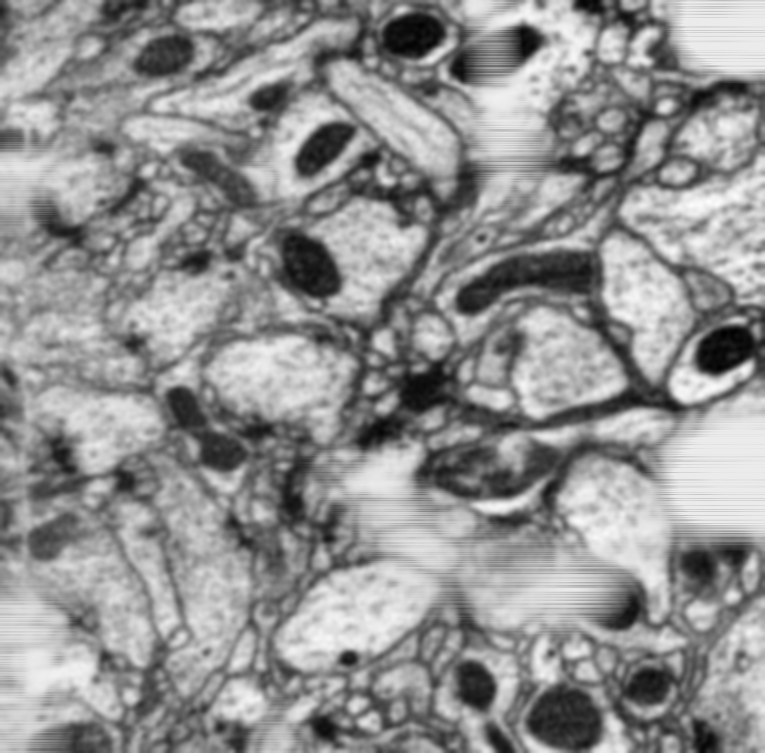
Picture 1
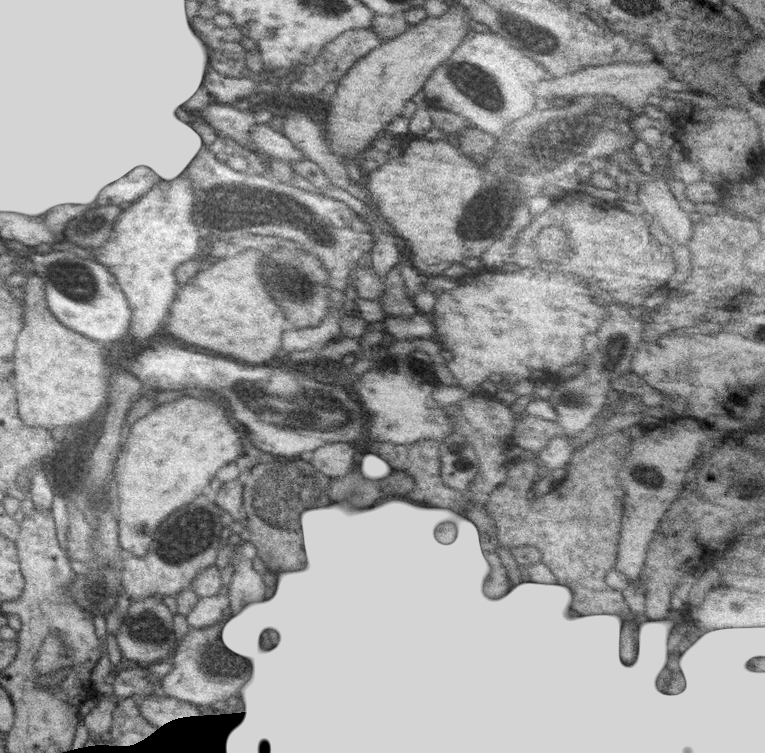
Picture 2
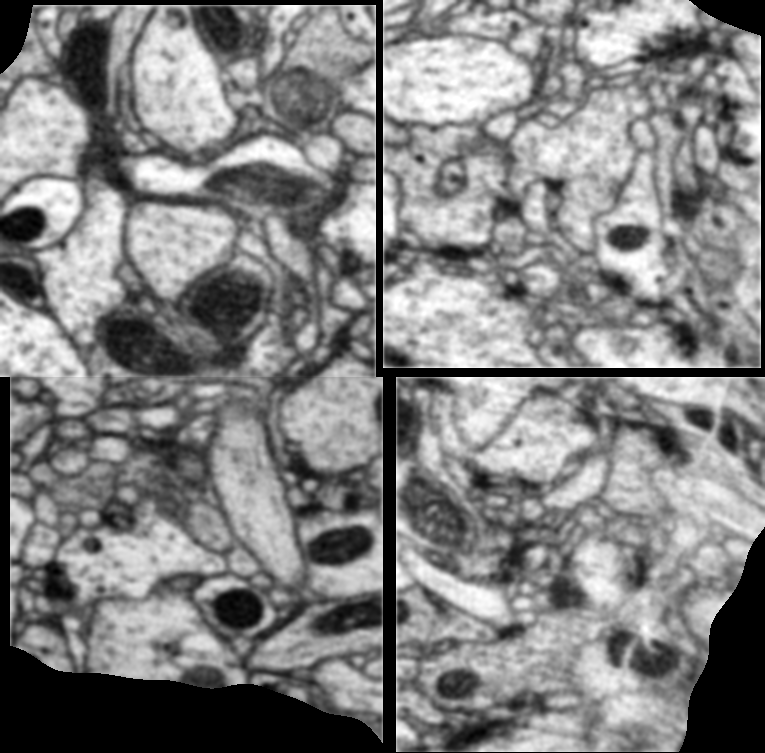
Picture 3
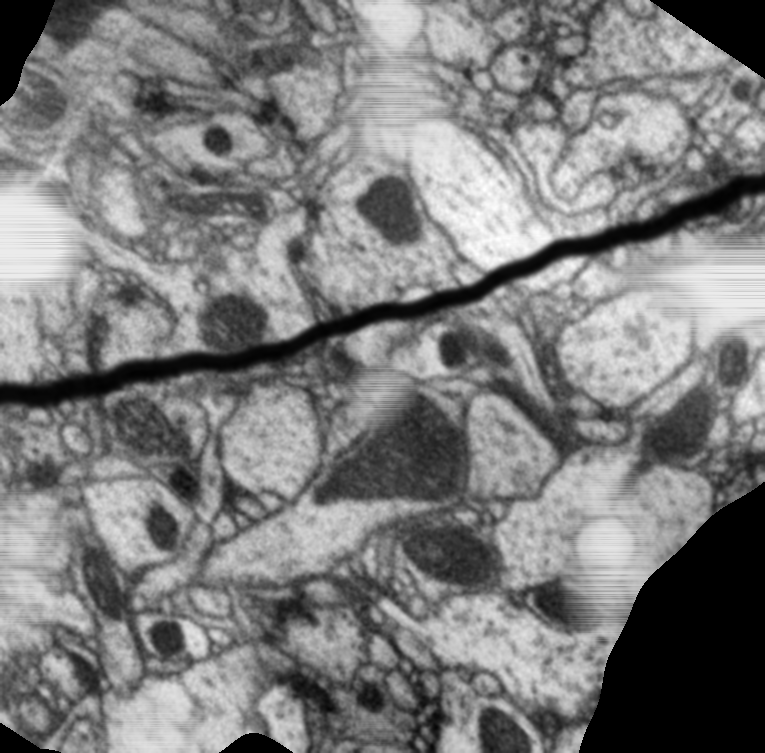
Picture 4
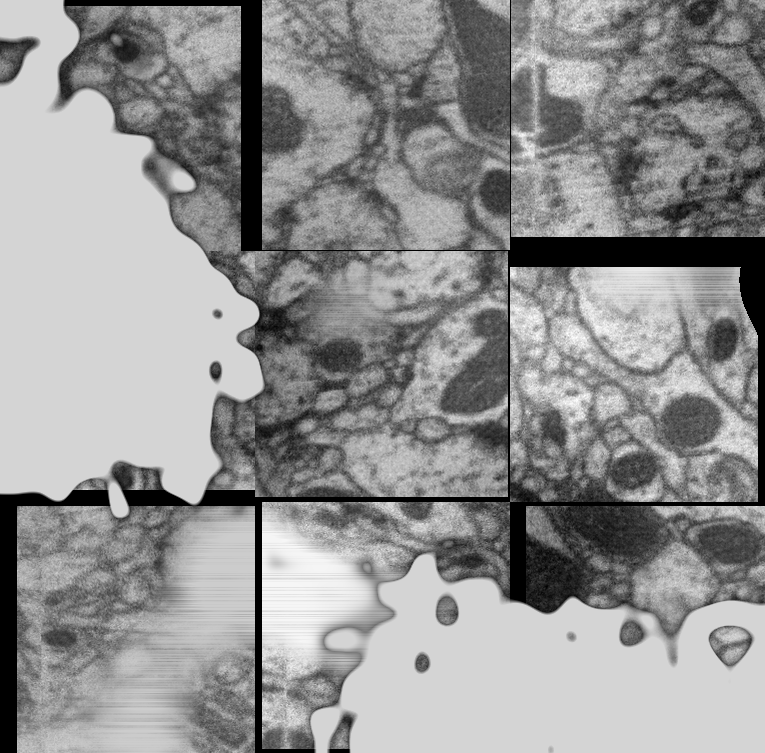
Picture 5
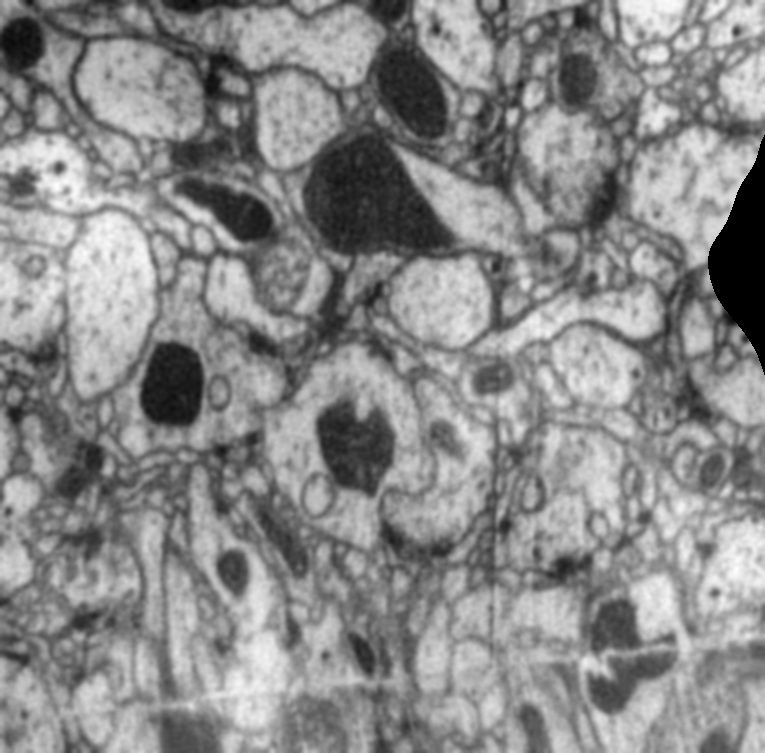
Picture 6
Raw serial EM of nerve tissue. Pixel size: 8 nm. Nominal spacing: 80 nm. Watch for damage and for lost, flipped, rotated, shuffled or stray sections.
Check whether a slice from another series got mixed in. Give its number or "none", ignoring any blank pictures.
none

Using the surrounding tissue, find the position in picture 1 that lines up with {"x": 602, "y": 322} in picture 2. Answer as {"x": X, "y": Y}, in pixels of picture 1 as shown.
{"x": 196, "y": 376}

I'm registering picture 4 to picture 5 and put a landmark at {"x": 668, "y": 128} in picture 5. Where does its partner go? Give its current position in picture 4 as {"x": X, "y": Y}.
{"x": 11, "y": 412}

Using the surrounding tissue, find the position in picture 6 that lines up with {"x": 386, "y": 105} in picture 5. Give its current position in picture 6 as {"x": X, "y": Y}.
{"x": 355, "y": 326}

